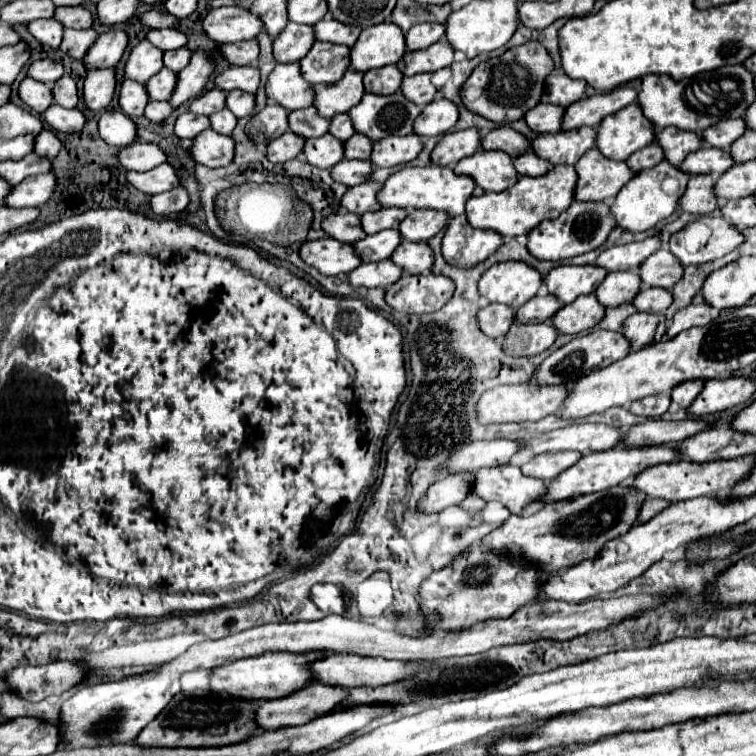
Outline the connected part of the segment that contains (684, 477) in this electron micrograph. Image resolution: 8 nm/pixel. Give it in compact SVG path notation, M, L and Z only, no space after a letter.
M745 456L745 458L733 458L733 460L717 460L717 462L705 462L705 464L693 464L689 460L677 460L677 462L667 462L667 464L657 464L641 474L635 476L633 488L643 492L647 498L663 498L669 502L681 502L697 496L715 496L715 494L727 494L727 490L745 476L745 472L751 470L755 458Z

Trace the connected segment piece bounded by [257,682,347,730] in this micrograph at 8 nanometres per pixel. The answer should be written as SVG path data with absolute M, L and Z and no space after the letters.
M309 684L307 688L301 688L285 698L277 698L277 700L265 700L259 708L257 708L257 726L261 726L263 730L281 730L283 726L301 726L309 720L315 720L327 712L331 712L333 708L337 708L343 698L347 696L345 688L329 688L327 684Z

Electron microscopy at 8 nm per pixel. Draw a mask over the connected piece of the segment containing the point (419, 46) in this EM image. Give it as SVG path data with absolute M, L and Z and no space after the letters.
M425 22L425 24L415 24L407 34L405 34L405 46L407 50L423 50L429 48L431 44L439 42L445 34L445 28L437 22Z

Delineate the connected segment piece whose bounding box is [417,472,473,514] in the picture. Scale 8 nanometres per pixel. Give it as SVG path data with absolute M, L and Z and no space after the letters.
M457 474L457 476L445 476L429 486L421 502L417 504L419 512L441 512L443 508L461 504L465 496L469 494L469 476L473 474Z

